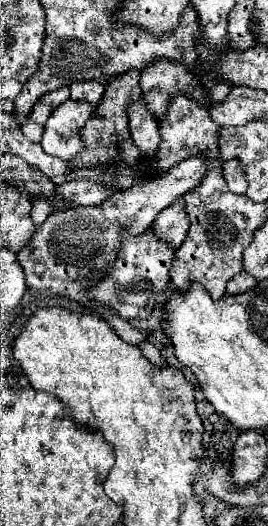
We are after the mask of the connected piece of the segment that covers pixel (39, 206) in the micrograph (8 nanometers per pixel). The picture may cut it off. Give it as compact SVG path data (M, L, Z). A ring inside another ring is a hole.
M39 198L39 200L33 200L33 210L31 210L31 218L33 218L33 222L35 222L35 226L39 228L45 220L47 220L47 216L51 214L53 210L51 210L51 206L47 204L47 200L43 200L43 198Z

